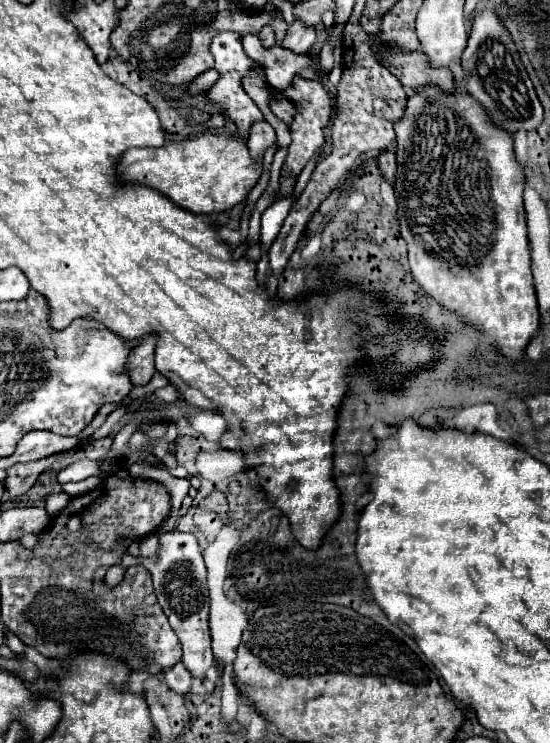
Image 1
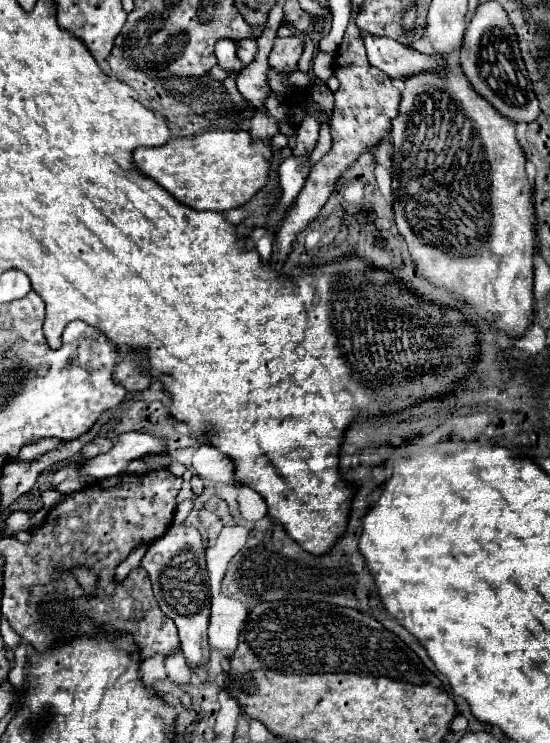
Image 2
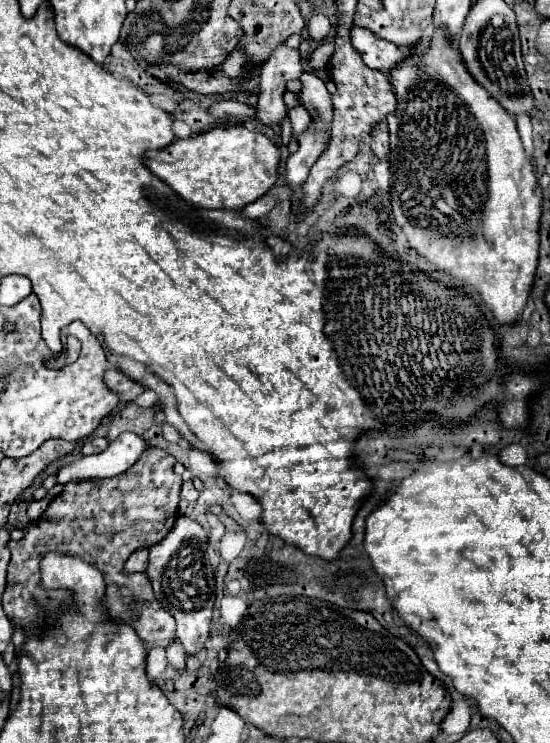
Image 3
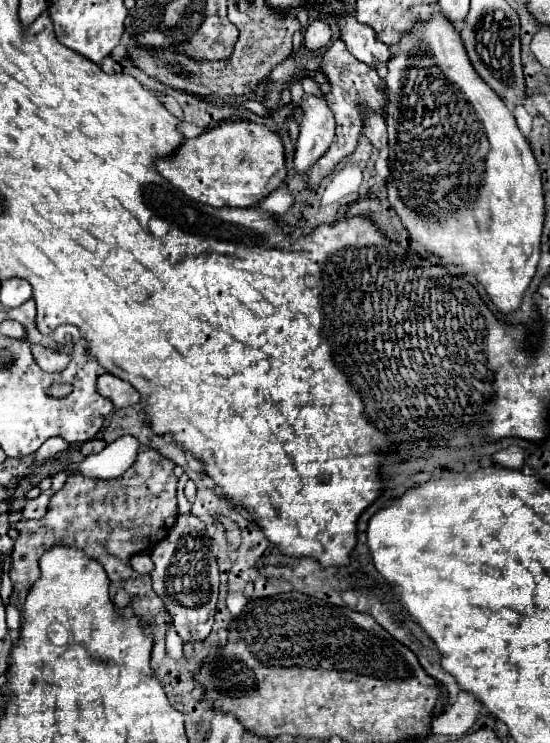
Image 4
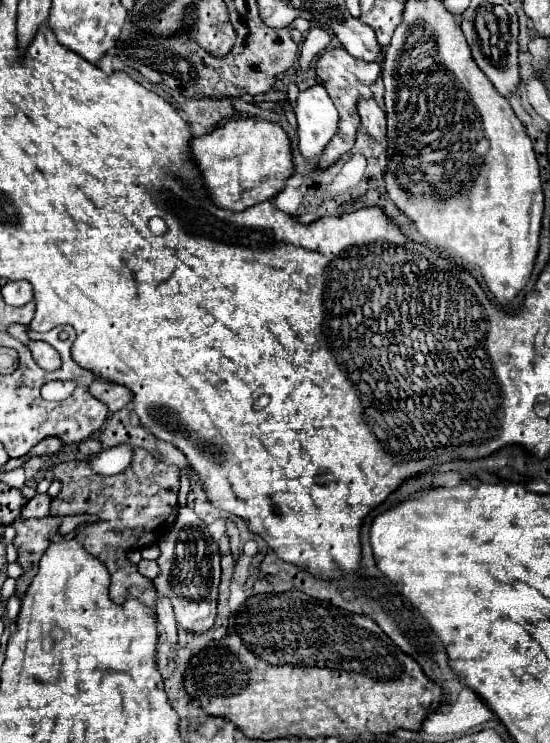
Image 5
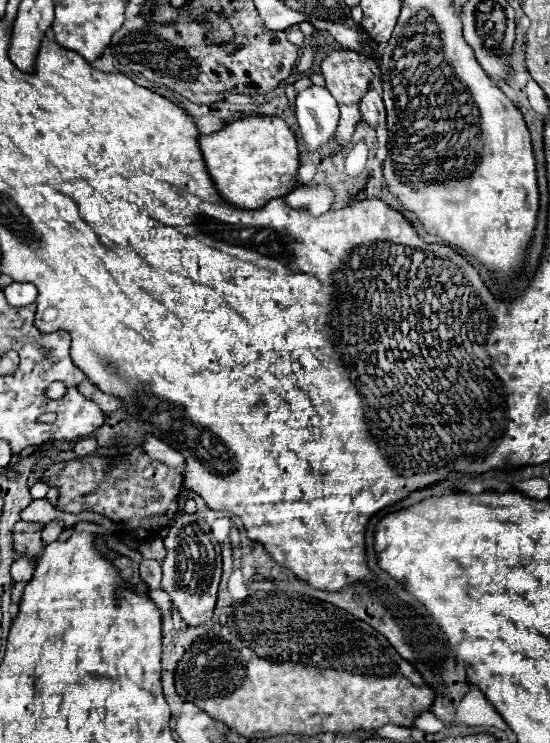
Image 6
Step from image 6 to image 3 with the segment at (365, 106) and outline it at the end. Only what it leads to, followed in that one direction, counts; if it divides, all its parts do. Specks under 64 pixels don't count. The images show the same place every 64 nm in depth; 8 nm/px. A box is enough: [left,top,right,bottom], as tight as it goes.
[370,126,390,160]

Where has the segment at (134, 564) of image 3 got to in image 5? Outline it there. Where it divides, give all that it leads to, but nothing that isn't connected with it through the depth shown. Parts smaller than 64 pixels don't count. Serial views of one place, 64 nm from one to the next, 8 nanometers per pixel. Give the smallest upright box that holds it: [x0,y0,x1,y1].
[138,560,158,580]

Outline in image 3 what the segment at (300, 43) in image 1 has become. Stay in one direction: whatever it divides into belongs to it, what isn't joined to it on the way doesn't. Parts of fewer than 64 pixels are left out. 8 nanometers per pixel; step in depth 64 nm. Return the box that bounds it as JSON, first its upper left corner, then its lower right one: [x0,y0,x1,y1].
[256,44,302,128]

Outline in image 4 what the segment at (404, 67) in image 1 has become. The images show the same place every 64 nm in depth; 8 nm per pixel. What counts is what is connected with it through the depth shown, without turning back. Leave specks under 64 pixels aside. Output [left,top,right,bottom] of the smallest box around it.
[338,16,392,68]

